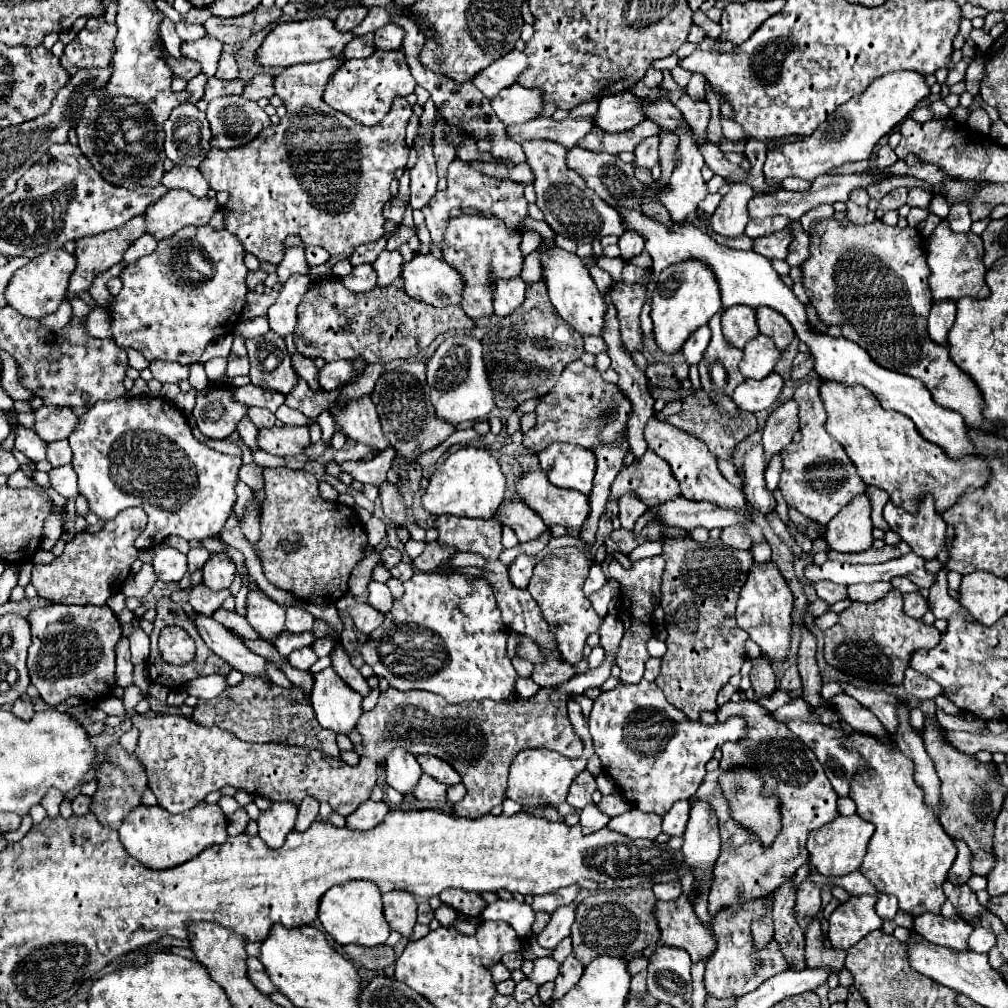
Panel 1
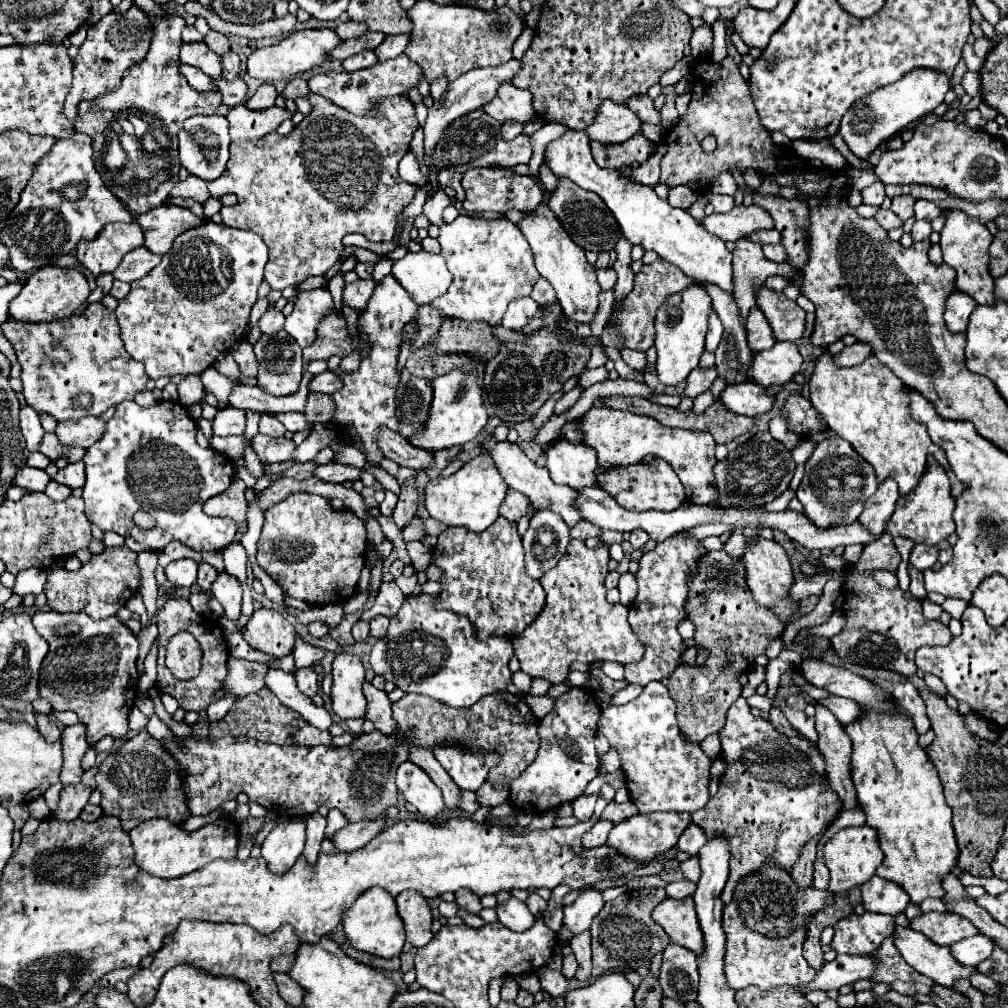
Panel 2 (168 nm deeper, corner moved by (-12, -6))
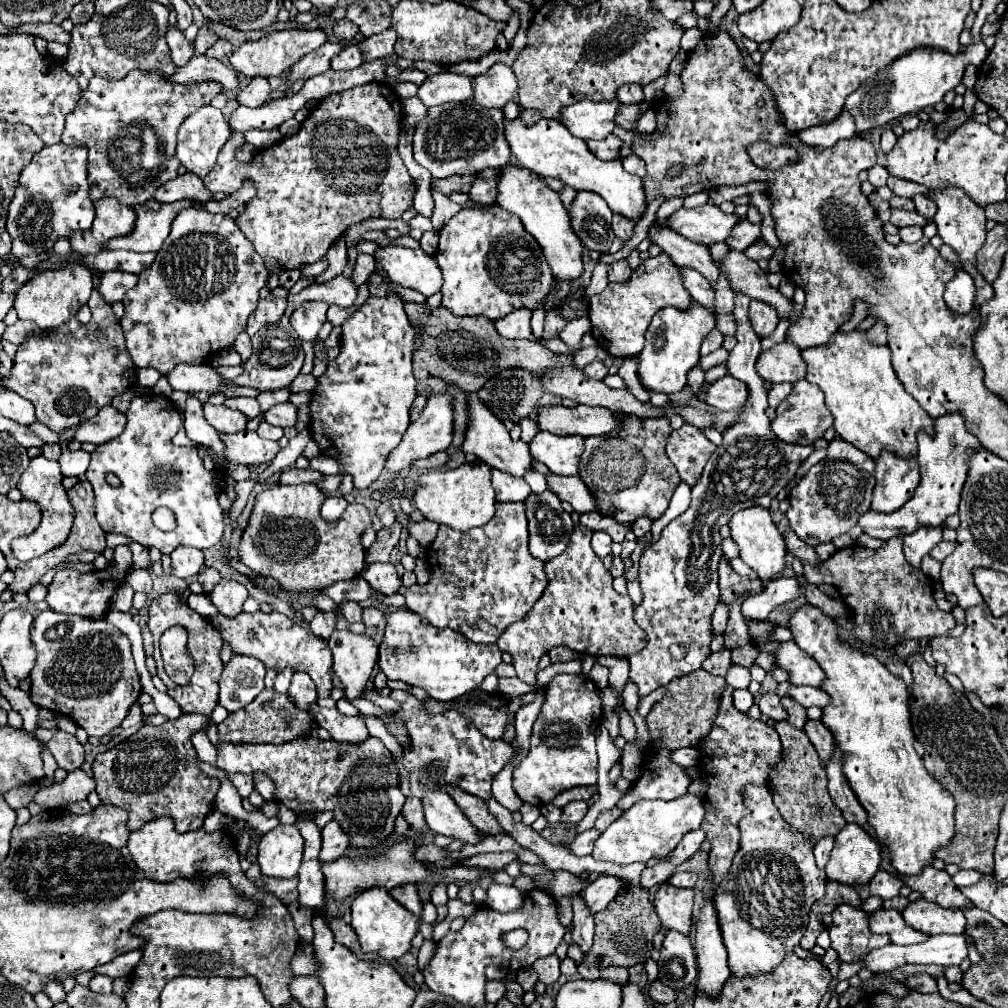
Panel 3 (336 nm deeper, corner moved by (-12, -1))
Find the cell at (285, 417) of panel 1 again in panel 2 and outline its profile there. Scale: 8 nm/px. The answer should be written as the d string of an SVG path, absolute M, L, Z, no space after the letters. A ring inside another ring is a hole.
M274 413L274 417L292 433L298 433L298 431L304 431L304 429L310 429L312 425L306 421L306 415L304 413Z

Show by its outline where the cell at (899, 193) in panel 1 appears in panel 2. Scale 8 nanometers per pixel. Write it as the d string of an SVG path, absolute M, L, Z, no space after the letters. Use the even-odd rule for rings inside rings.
M904 195L904 197L896 197L896 199L892 199L892 211L900 217L900 219L910 219L910 217L914 217L914 201L916 199L912 199L910 195Z

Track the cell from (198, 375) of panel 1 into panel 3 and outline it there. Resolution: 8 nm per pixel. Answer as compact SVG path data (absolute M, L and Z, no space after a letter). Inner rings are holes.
M226 398L224 402L228 408L244 412L248 418L258 418L260 416L260 404L256 398Z

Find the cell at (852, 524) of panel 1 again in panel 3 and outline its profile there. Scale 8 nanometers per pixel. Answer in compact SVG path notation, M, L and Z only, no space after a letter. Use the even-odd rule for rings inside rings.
M882 452L876 460L876 486L870 510L894 512L914 492L920 482L918 464L914 460L896 458L892 452Z

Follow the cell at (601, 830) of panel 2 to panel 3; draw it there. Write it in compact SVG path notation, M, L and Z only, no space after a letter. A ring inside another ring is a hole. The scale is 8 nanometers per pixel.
M596 828L584 830L584 832L578 834L576 840L570 844L570 850L572 850L576 856L588 856L588 854L592 854L592 846L594 846L594 842L596 842L598 836L600 836L600 830L596 830Z

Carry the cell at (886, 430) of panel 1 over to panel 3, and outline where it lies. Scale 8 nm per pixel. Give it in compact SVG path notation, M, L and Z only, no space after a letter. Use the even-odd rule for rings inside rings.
M850 332L850 334L834 334L826 344L802 350L802 358L808 366L806 380L816 384L826 396L826 408L834 416L834 430L842 440L850 442L870 458L878 458L882 450L896 454L898 458L912 460L916 456L916 434L924 430L926 434L934 432L934 420L920 408L920 404L904 390L902 382L894 374L890 364L890 348L874 346L868 342L866 334Z

